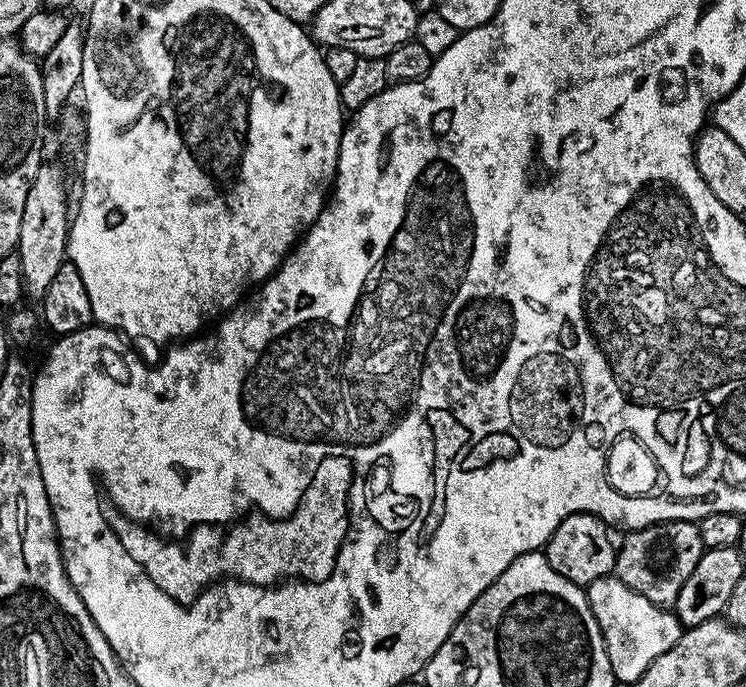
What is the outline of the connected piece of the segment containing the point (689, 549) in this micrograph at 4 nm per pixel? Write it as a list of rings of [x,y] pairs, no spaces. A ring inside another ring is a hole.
[[[667,520],[629,531],[625,536],[628,537],[618,544],[614,575],[626,582],[630,590],[642,594],[642,598],[650,598],[650,602],[661,606],[675,605],[678,594],[682,594],[682,586],[686,586],[686,578],[694,574],[694,566],[698,566],[706,550],[699,523]]]

